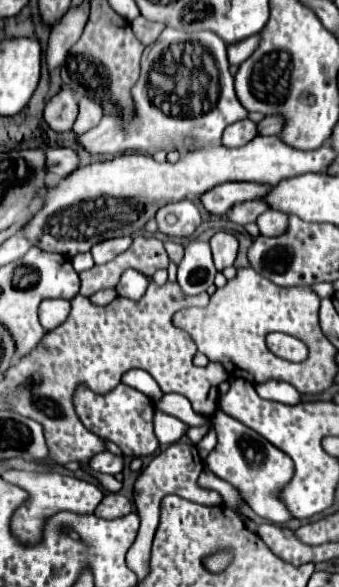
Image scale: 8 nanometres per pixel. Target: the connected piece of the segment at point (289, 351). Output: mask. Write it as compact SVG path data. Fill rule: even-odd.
M272 332L268 334L266 338L268 342L268 348L280 356L280 358L286 358L286 360L292 360L292 362L302 362L308 354L308 348L306 344L296 338L296 336L290 336L290 334L282 334L282 332Z

